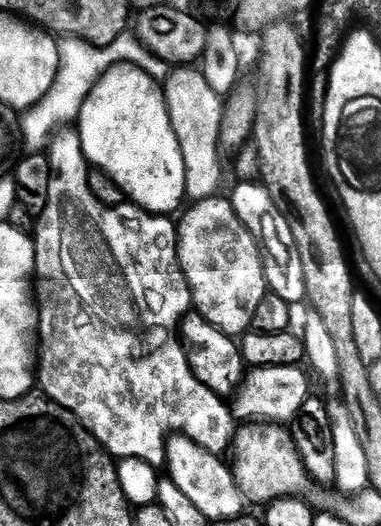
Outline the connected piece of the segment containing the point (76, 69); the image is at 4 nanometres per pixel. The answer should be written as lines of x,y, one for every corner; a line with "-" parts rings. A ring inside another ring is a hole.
132,32
118,36
118,40
114,40
114,44
109,46
92,46
80,38
65,37
59,39
58,45
60,71
56,73
56,80
48,95
31,107
22,118
22,142
32,152
43,151
53,135
68,126
67,122
75,123
79,119
82,104
94,88
94,84
115,66
138,66
142,72
146,72
146,76
157,80
167,79
170,74
168,63
145,50
139,38

